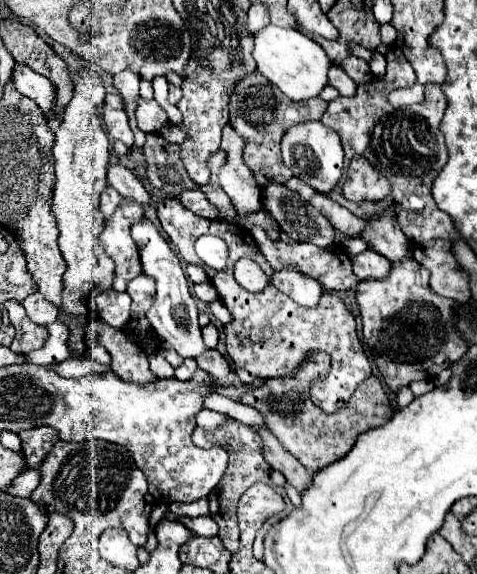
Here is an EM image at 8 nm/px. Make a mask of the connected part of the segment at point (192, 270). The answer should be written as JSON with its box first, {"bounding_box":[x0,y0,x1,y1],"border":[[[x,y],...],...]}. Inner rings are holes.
{"bounding_box":[186,264,208,283],"border":[[[194,264],[187,266],[186,274],[193,283],[201,283],[208,279],[204,269]]]}

